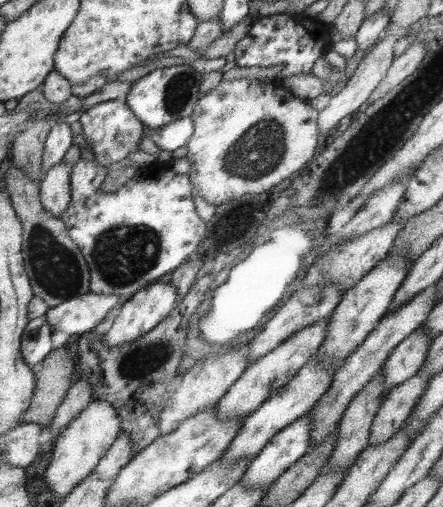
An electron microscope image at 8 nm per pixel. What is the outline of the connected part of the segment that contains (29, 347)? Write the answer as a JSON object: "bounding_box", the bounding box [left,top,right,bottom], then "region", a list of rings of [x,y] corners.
{"bounding_box":[20,315,53,367],"region":[[[43,315],[30,320],[25,326],[24,334],[20,341],[22,360],[32,367],[38,367],[50,354],[51,335],[53,331],[47,324],[47,317]]]}

